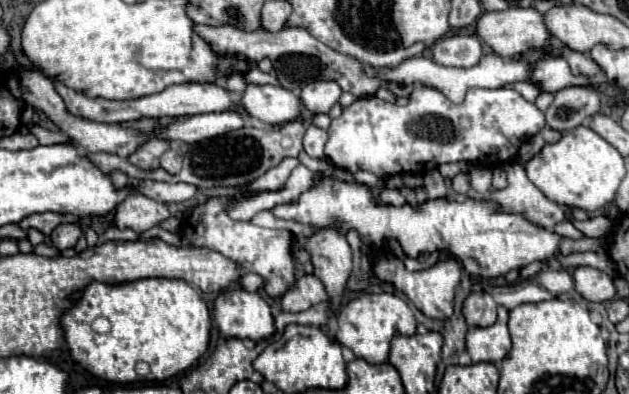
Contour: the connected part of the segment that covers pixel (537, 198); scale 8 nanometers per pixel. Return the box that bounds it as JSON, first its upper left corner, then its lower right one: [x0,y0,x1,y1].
[490,163,566,230]

